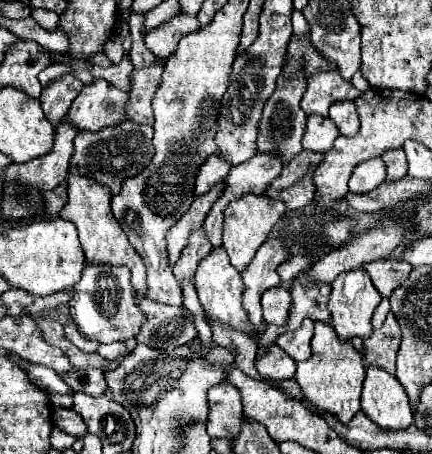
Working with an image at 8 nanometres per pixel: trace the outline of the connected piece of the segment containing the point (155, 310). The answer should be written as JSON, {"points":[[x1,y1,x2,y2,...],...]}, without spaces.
{"points":[[148,298,140,300,138,308,146,314,142,332,136,336,138,344,154,350,174,350,196,336,192,316,184,308,158,304]]}

